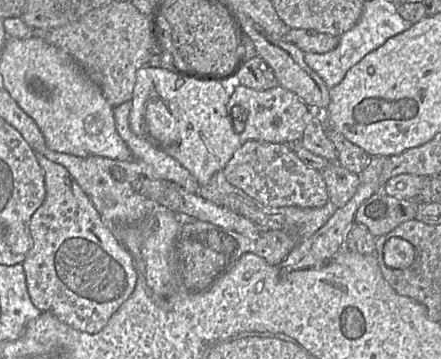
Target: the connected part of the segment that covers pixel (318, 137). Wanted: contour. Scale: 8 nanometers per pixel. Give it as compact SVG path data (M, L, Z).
M314 109L306 113L306 127L300 140L302 147L329 161L337 161L334 144L326 136L326 126L322 123Z

